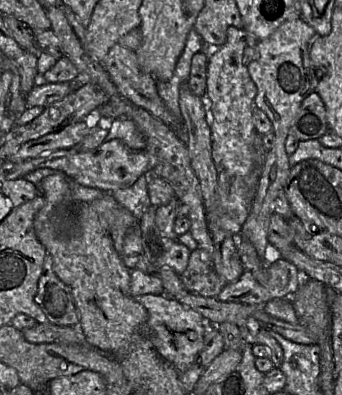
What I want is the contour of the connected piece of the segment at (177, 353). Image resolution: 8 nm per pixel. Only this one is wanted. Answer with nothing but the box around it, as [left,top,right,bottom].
[135,295,209,371]

